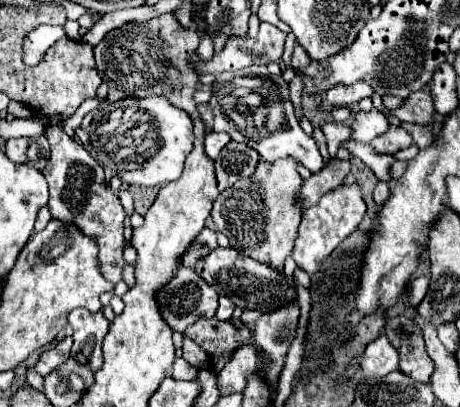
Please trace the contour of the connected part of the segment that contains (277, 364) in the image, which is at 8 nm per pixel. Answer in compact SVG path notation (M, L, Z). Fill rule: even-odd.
M290 302L278 310L272 310L270 314L262 314L254 322L254 342L260 346L262 354L270 358L270 364L260 364L260 368L264 370L264 376L272 388L280 376L280 370L284 368L288 346L296 336L298 316L300 306L296 302Z

